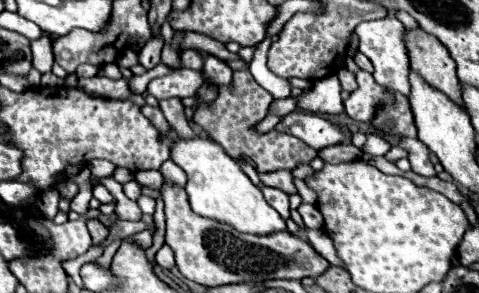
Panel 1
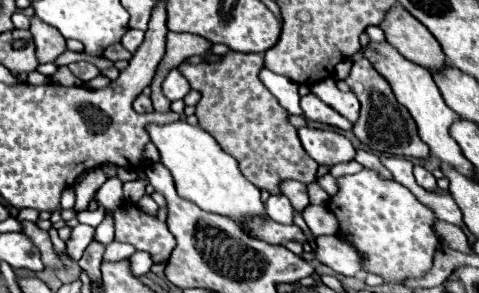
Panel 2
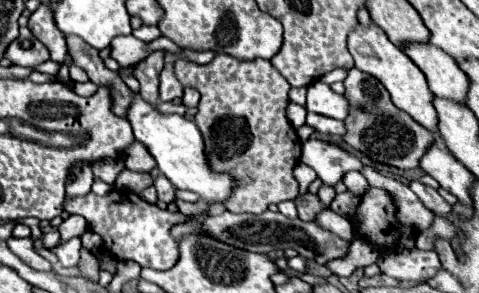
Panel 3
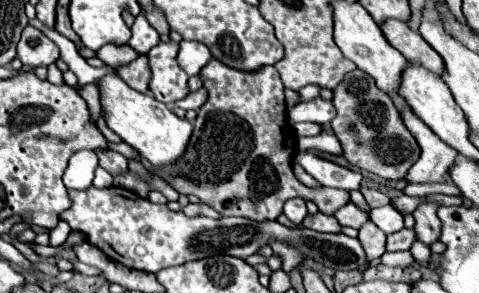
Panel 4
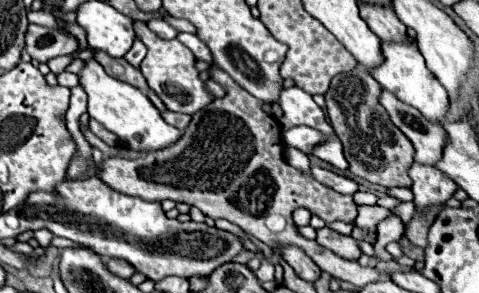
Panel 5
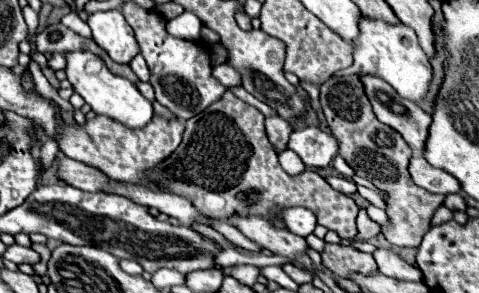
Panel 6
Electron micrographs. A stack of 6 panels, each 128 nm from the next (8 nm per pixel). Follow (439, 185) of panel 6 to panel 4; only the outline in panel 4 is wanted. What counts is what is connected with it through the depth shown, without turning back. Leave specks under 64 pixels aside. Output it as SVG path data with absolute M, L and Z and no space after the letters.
M420 202L420 206L414 210L414 232L424 244L432 244L440 236L440 220L436 216L438 204L436 202Z

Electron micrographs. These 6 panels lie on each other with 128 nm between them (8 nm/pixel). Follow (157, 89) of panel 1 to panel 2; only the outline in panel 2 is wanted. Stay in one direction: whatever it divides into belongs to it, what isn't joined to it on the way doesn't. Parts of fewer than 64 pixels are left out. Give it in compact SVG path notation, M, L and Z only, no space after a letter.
M174 68L166 78L164 78L164 84L162 84L162 92L168 100L180 100L184 98L188 92L190 92L190 84L188 80L184 80L184 76L180 76L180 72Z

